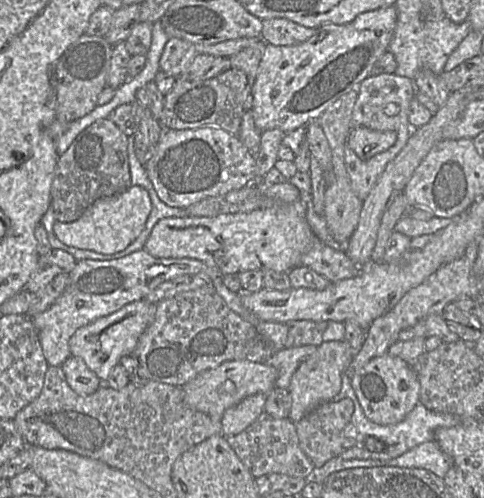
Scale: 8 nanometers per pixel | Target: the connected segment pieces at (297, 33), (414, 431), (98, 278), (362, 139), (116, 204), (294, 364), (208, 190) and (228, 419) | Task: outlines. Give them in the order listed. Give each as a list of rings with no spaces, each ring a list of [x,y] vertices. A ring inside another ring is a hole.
[[[285,18],[262,20],[261,38],[274,46],[291,46],[307,41],[316,29],[299,25]]]
[[[349,370],[344,372],[342,377],[342,385],[340,392],[333,399],[339,401],[344,398],[349,398],[354,404],[354,412],[351,421],[357,428],[357,442],[355,446],[344,449],[339,455],[344,460],[357,459],[375,459],[388,462],[394,458],[401,456],[410,449],[426,443],[434,441],[435,431],[438,428],[453,427],[461,424],[460,418],[456,415],[438,413],[427,409],[421,402],[419,402],[414,409],[405,417],[405,419],[393,425],[377,424],[365,415],[356,395],[351,386],[351,373]]]
[[[144,249],[113,260],[79,260],[69,274],[68,283],[58,299],[46,311],[31,317],[48,365],[61,366],[71,356],[69,340],[77,329],[145,298],[162,282],[181,275],[205,276],[232,311],[254,326],[261,322],[243,305],[239,292],[230,291],[224,286],[223,275],[219,270],[199,260],[155,258]]]
[[[360,126],[349,131],[346,144],[361,160],[368,160],[389,149],[396,139],[394,131],[377,131]]]
[[[132,185],[119,194],[96,200],[73,222],[65,223],[56,220],[53,232],[68,246],[100,254],[114,254],[124,250],[139,236],[150,212],[151,200],[147,190]]]
[[[303,345],[291,348],[284,348],[263,362],[273,366],[278,371],[276,387],[288,389],[291,377],[299,365],[317,349],[315,345]]]
[[[216,126],[184,130],[163,128],[156,150],[144,168],[160,200],[170,207],[184,209],[258,179],[255,157],[238,137]]]
[[[258,393],[227,409],[221,418],[222,434],[227,437],[244,431],[265,412],[265,403],[266,396]]]

